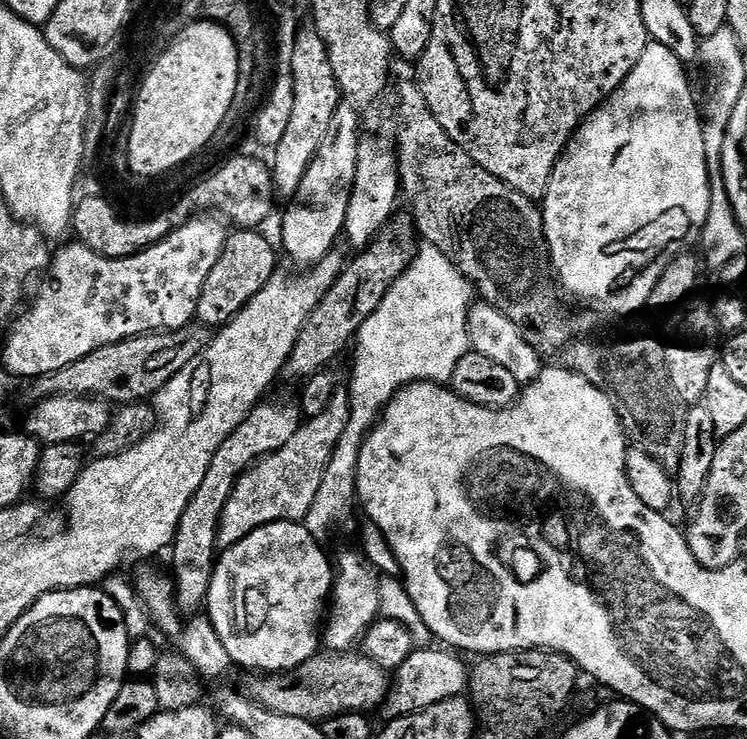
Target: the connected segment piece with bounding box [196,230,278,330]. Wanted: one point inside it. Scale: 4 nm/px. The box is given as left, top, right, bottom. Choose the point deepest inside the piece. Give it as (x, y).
(247, 262)

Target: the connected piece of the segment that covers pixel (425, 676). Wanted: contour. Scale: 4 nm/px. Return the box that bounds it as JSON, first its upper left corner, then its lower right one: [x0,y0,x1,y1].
[382,646,470,719]

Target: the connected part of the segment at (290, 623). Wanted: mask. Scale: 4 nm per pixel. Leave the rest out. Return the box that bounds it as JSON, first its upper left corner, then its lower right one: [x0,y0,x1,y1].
[206,520,334,674]

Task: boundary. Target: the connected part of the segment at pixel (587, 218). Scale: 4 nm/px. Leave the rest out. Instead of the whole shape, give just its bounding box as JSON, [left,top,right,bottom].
[542,39,710,316]

